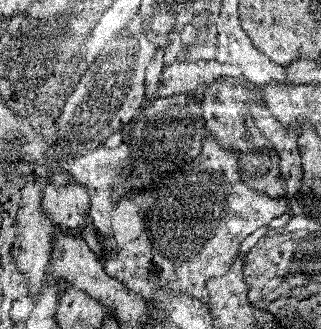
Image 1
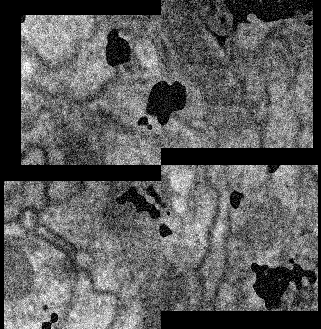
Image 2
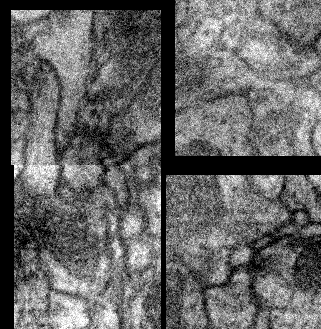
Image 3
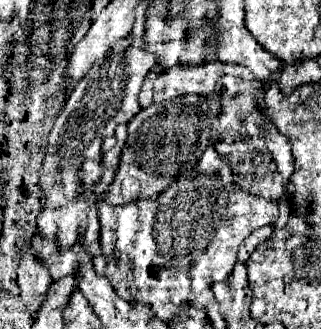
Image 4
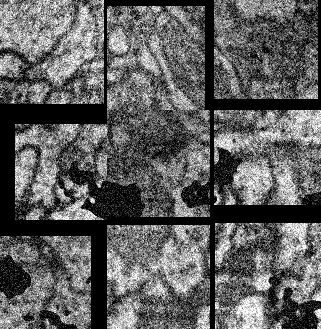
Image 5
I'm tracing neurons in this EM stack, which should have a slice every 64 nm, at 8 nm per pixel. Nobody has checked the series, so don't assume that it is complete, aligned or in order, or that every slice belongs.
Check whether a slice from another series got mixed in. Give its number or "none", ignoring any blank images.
none

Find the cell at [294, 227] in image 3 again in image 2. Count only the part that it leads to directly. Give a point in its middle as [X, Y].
[12, 230]

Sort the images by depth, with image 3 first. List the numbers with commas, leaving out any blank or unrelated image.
3, 2, 5, 1, 4

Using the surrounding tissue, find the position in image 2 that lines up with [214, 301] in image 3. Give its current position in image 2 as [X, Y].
[106, 307]

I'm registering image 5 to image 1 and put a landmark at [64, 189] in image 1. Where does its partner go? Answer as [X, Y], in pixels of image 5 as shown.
[256, 177]

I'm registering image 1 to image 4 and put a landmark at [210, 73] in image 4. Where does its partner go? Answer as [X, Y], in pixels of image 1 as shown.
[206, 69]

